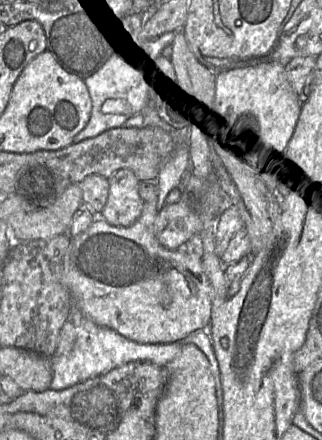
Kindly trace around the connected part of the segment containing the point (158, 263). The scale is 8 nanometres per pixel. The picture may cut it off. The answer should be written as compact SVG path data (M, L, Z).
M157 198L144 202L140 217L130 226L113 226L106 220L92 221L91 225L84 232L76 237L70 237L70 245L61 266L61 282L69 291L72 304L77 307L87 319L97 325L110 328L120 335L138 343L169 344L183 340L196 330L208 329L212 314L213 288L204 271L201 259L192 257L184 248L169 250L160 244L154 230L154 222L158 213L156 204Z

